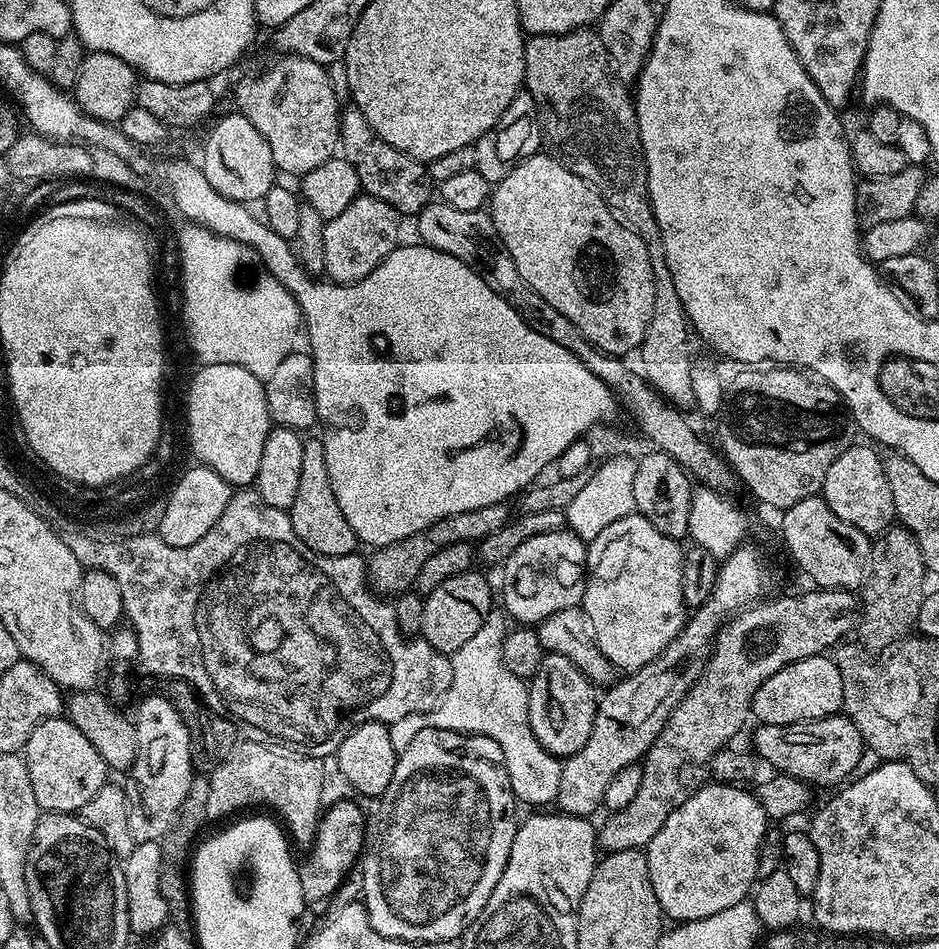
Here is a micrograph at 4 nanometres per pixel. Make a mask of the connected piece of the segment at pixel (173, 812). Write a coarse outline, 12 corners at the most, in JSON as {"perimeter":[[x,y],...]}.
{"perimeter":[[167,695],[134,715],[130,834],[164,839],[192,785],[192,739]]}

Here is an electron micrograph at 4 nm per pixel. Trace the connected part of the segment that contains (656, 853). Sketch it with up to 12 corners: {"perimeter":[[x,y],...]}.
{"perimeter":[[708,782],[646,849],[672,922],[745,903],[770,821]]}

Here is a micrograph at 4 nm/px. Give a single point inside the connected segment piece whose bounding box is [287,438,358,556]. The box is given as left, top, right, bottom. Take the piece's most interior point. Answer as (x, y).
(317, 519)

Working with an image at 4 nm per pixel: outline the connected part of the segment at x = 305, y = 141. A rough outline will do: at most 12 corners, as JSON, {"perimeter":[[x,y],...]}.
{"perimeter":[[284,54],[235,107],[299,178],[337,155],[325,65]]}

